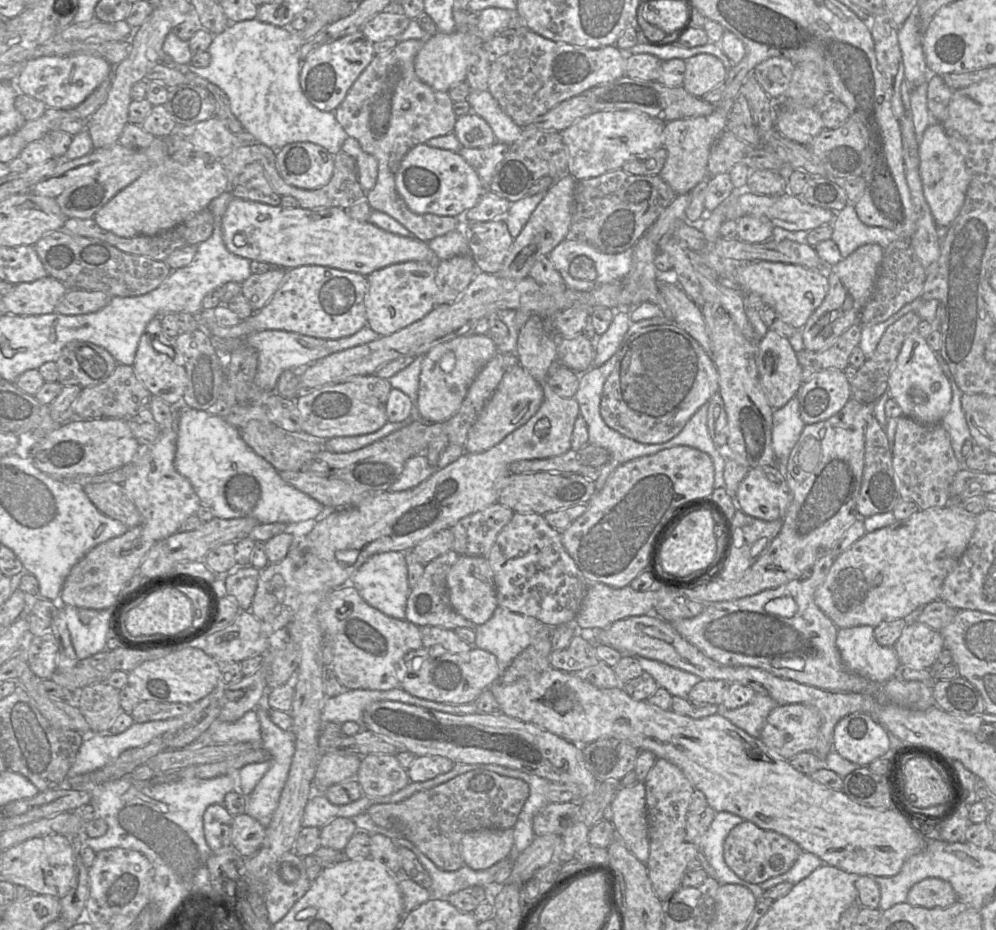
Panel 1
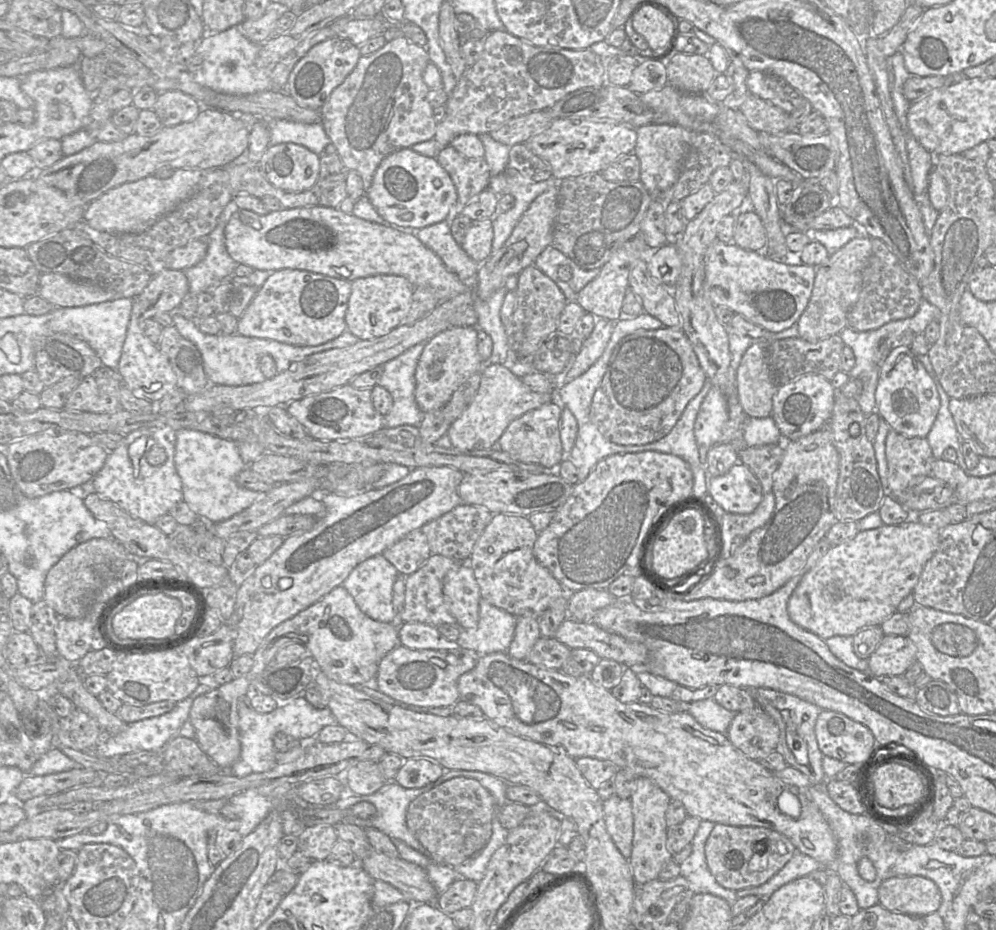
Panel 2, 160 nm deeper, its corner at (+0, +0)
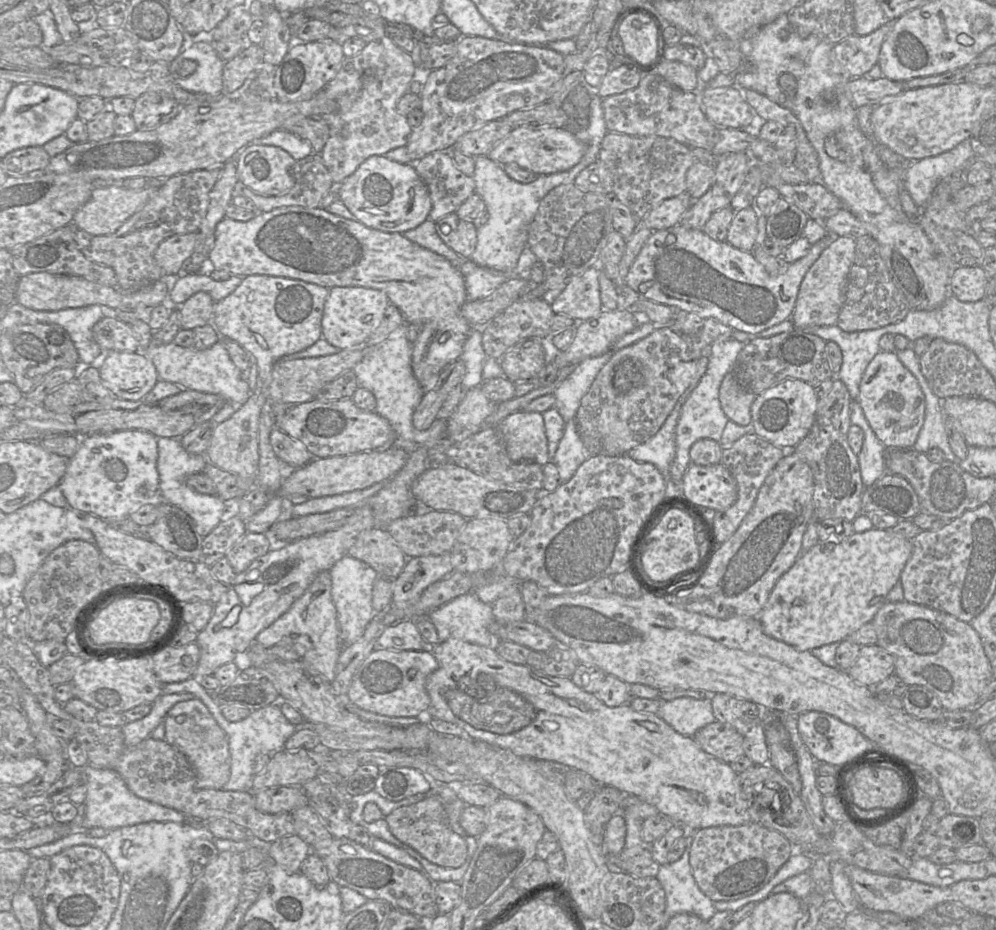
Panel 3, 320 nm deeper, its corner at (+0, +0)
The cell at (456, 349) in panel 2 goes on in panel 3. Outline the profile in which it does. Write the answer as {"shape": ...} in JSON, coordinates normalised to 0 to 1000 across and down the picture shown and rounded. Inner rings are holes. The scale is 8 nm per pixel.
{"shape":[[[281,223],[258,229],[247,239],[226,233],[218,243],[209,286],[214,290],[229,291],[234,297],[269,296],[299,300],[329,311],[365,309],[385,313],[392,327],[401,332],[408,348],[422,352],[420,363],[415,369],[414,399],[426,422],[436,416],[448,394],[462,385],[474,355],[463,338],[463,331],[470,322],[462,289],[445,275],[410,258],[404,251],[370,245],[358,235],[347,235],[323,223]]]}

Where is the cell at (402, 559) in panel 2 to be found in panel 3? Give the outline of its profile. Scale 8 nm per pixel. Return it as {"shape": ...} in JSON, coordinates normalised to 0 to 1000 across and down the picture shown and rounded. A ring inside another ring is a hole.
{"shape":[[[387,568],[361,573],[348,597],[366,604],[379,615],[381,622],[388,623],[398,623],[410,602]]]}

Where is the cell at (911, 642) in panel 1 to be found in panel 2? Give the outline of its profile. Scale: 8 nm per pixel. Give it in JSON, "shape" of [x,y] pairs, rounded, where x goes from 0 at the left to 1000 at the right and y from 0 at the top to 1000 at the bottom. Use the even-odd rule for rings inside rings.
{"shape":[[[888,684],[871,708],[872,724],[881,729],[907,726],[920,712],[921,696],[912,684]]]}

